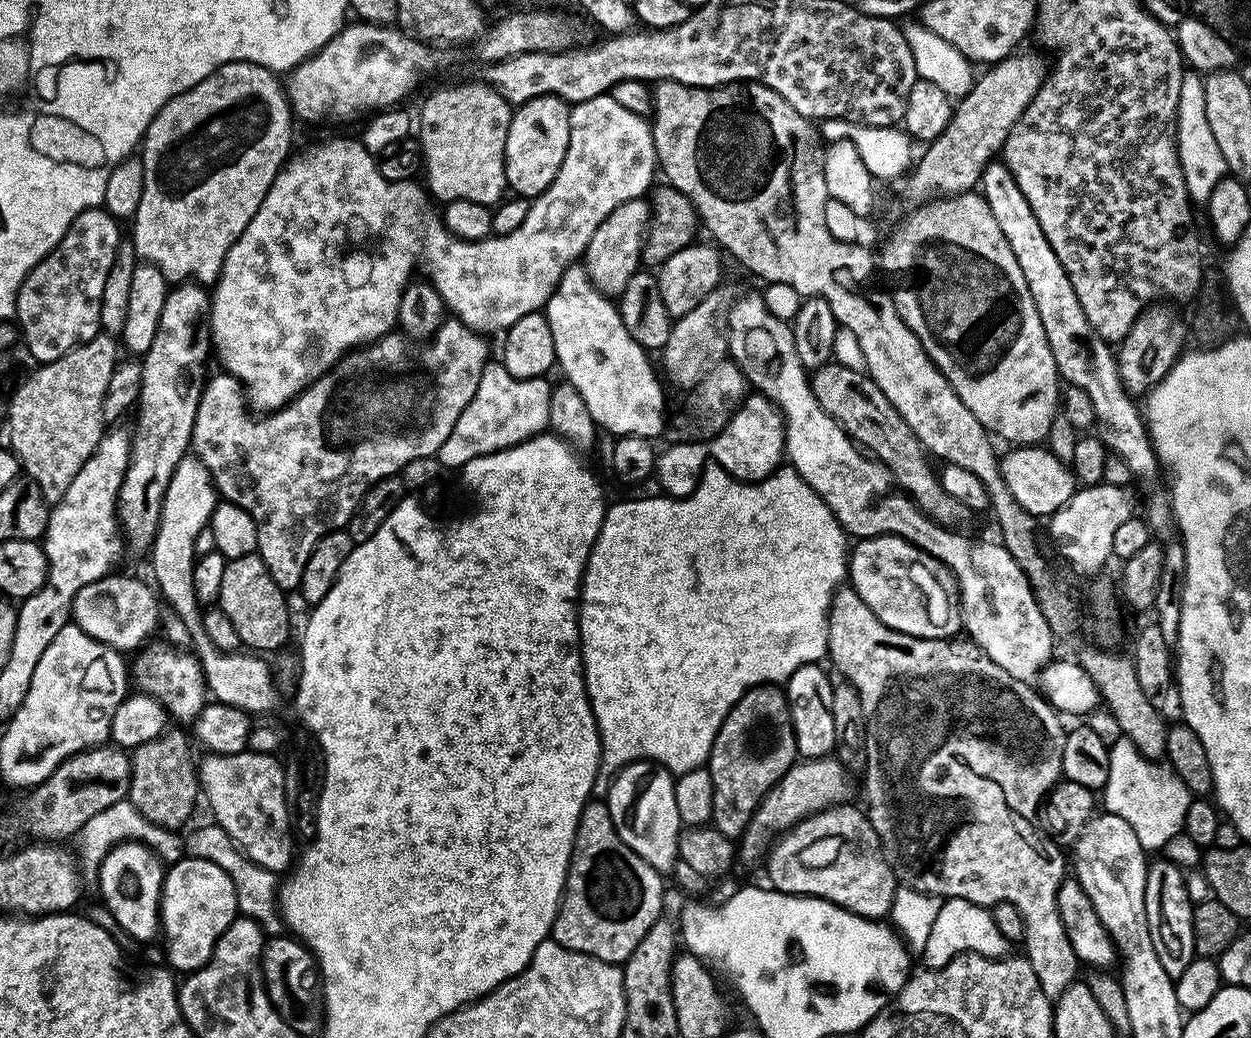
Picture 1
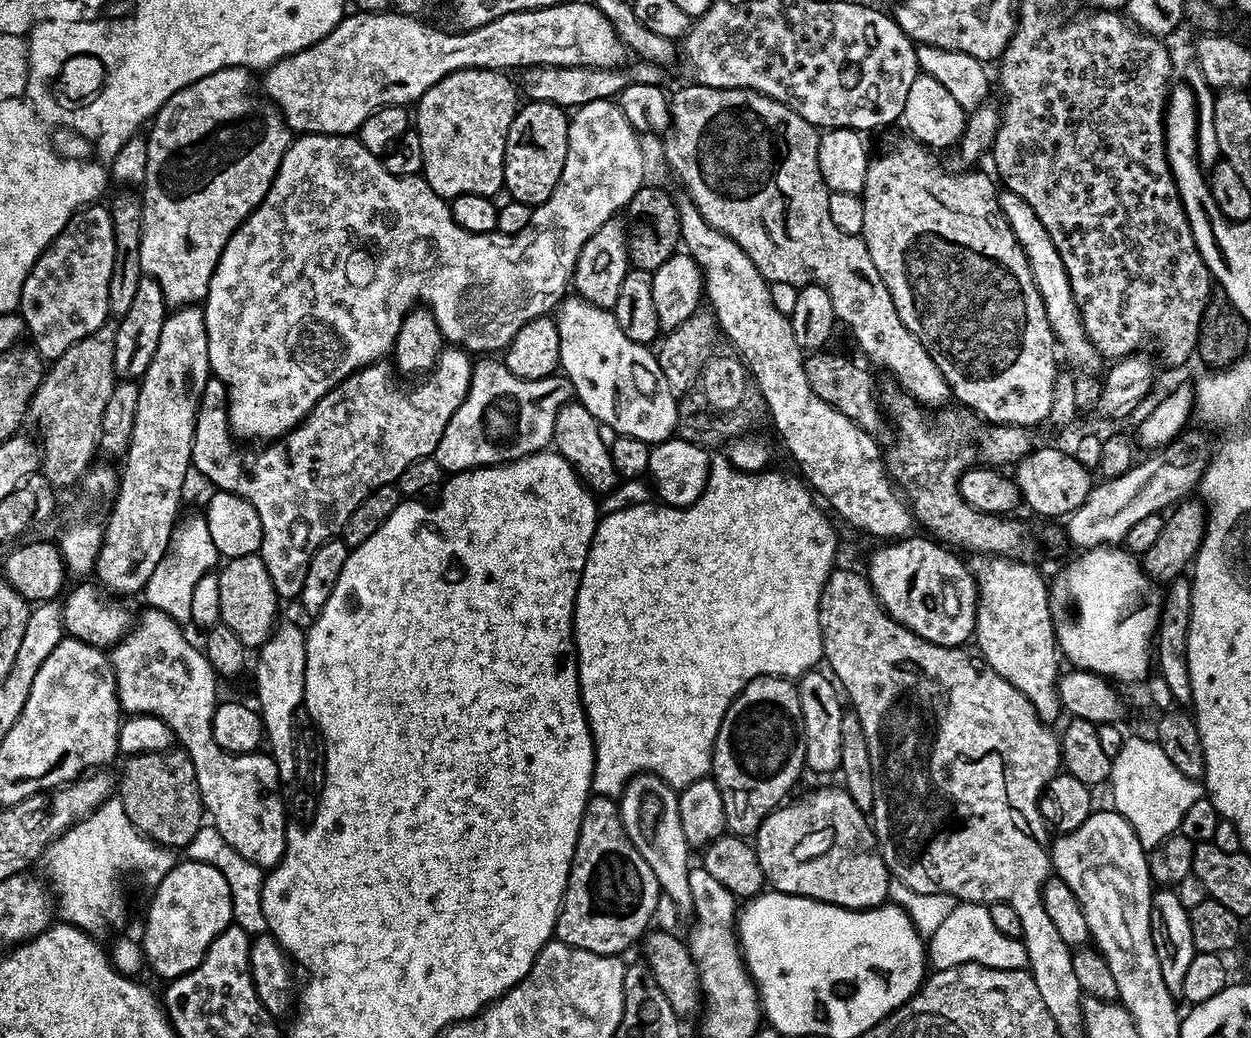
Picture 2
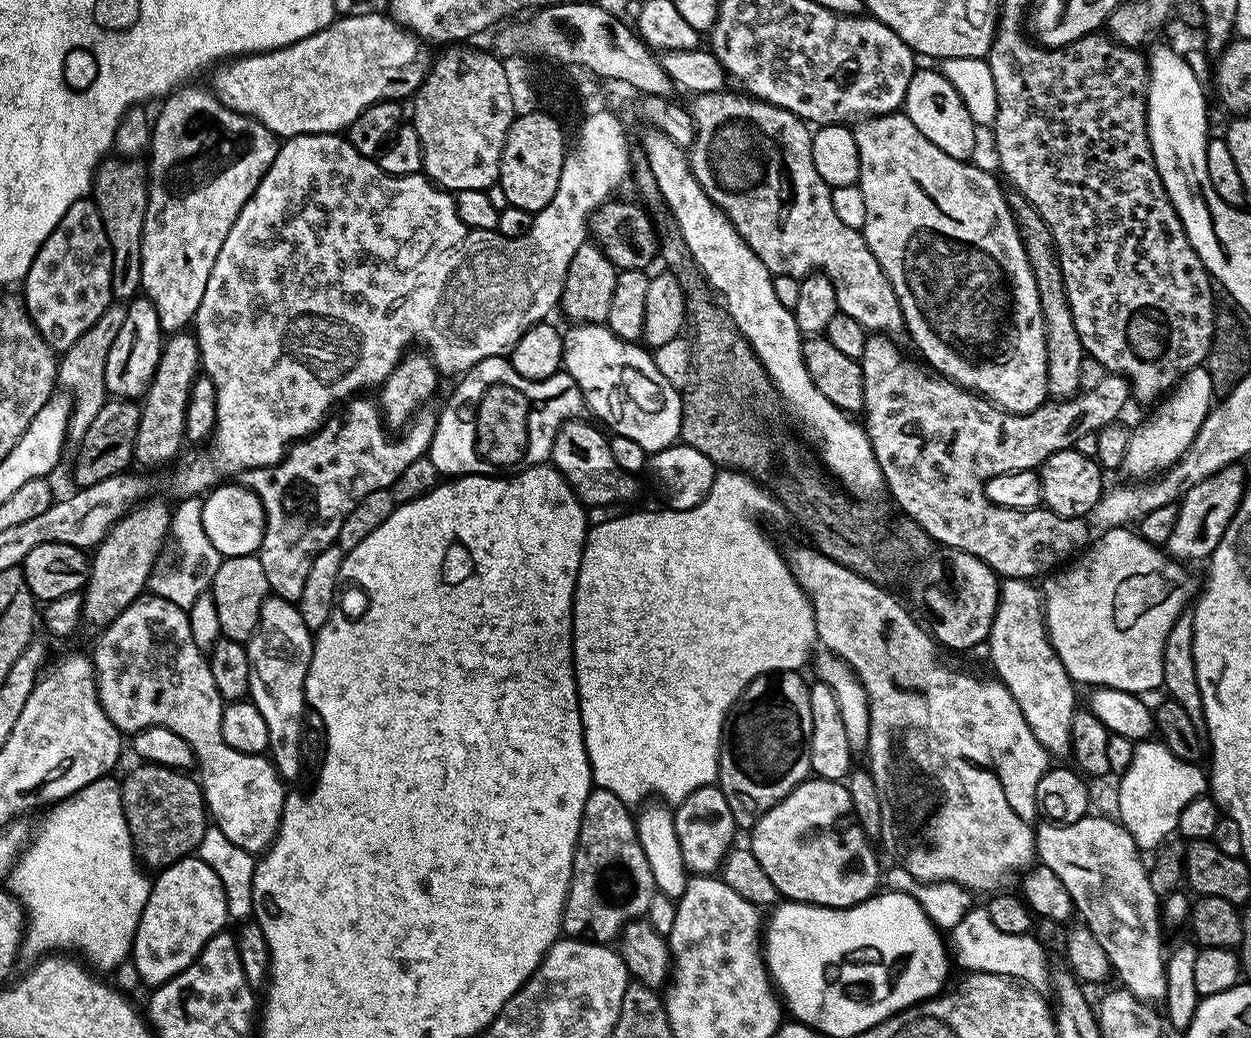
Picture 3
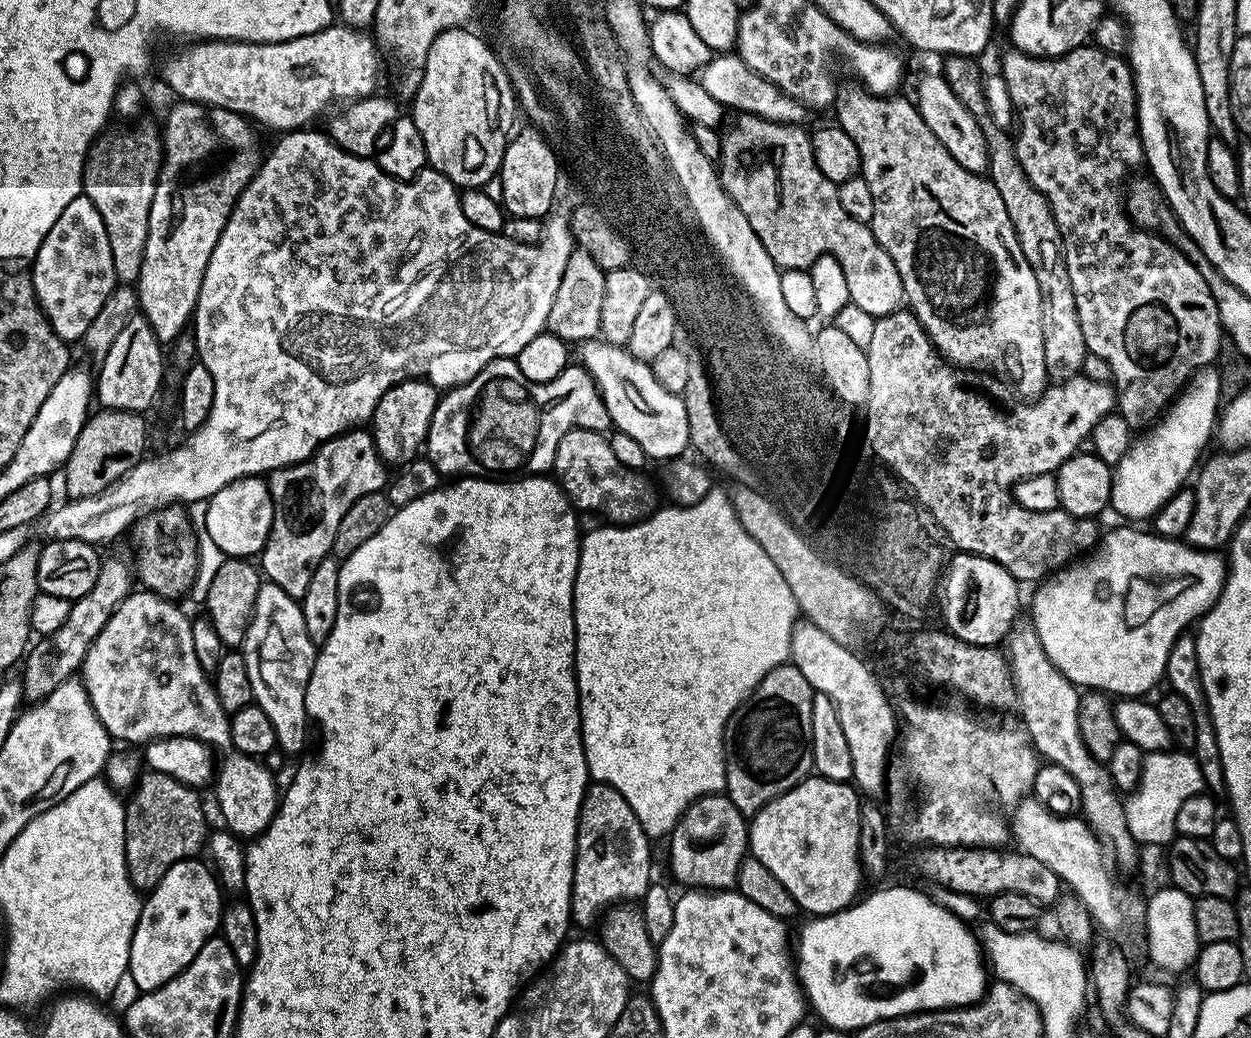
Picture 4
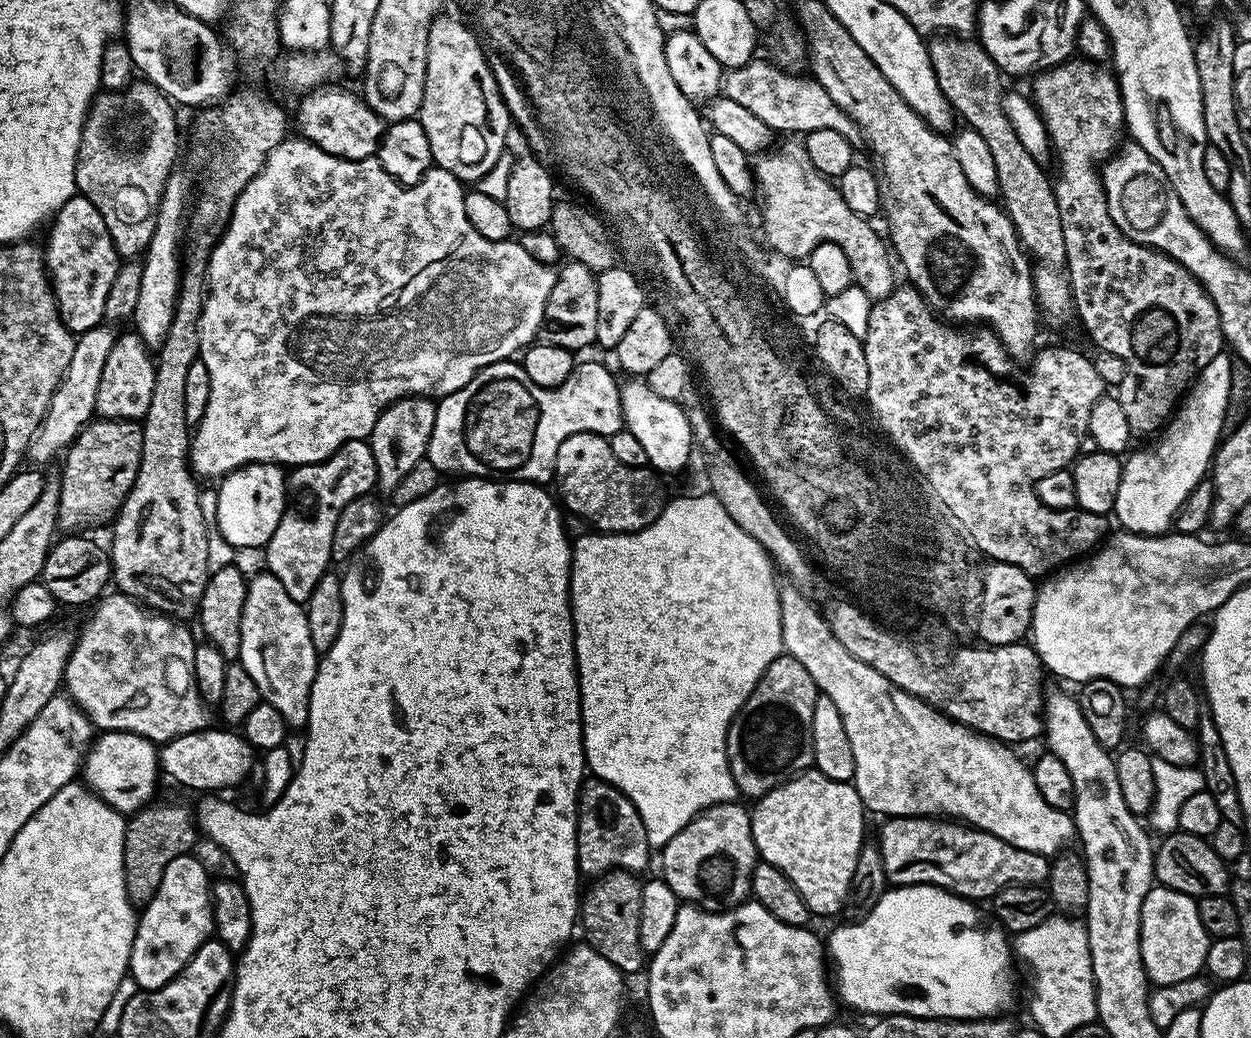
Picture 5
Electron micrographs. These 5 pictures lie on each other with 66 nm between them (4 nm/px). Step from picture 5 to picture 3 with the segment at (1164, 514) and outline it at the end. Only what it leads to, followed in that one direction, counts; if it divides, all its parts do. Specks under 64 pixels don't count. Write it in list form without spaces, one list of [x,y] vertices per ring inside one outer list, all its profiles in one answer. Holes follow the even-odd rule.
[[[1201,366],[1190,369],[1172,389],[1170,395],[1155,405],[1156,413],[1149,420],[1142,421],[1137,428],[1131,429],[1132,437],[1126,446],[1123,471],[1128,471],[1132,476],[1151,477],[1171,468],[1198,434],[1213,404],[1212,379],[1207,368]]]

